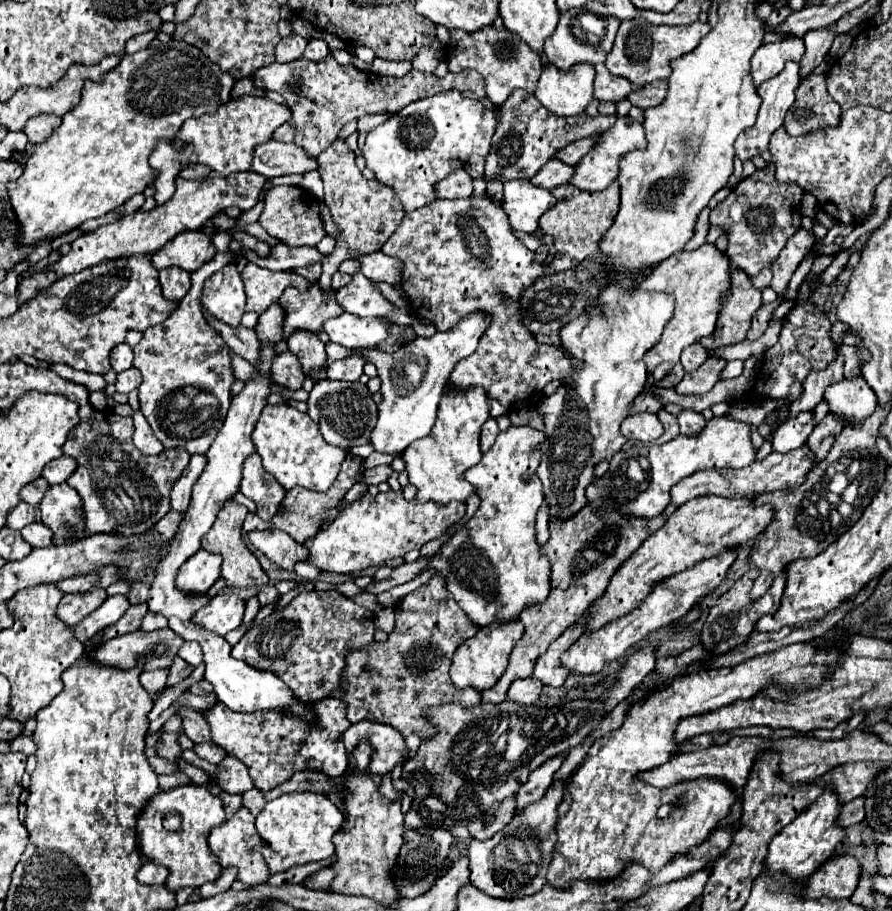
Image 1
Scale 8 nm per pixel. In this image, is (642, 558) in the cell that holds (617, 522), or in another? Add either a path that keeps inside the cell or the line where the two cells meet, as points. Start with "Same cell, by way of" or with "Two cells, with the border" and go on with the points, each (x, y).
Two cells, with the border (603, 596), (618, 568), (654, 532), (662, 528), (668, 521), (668, 518)

